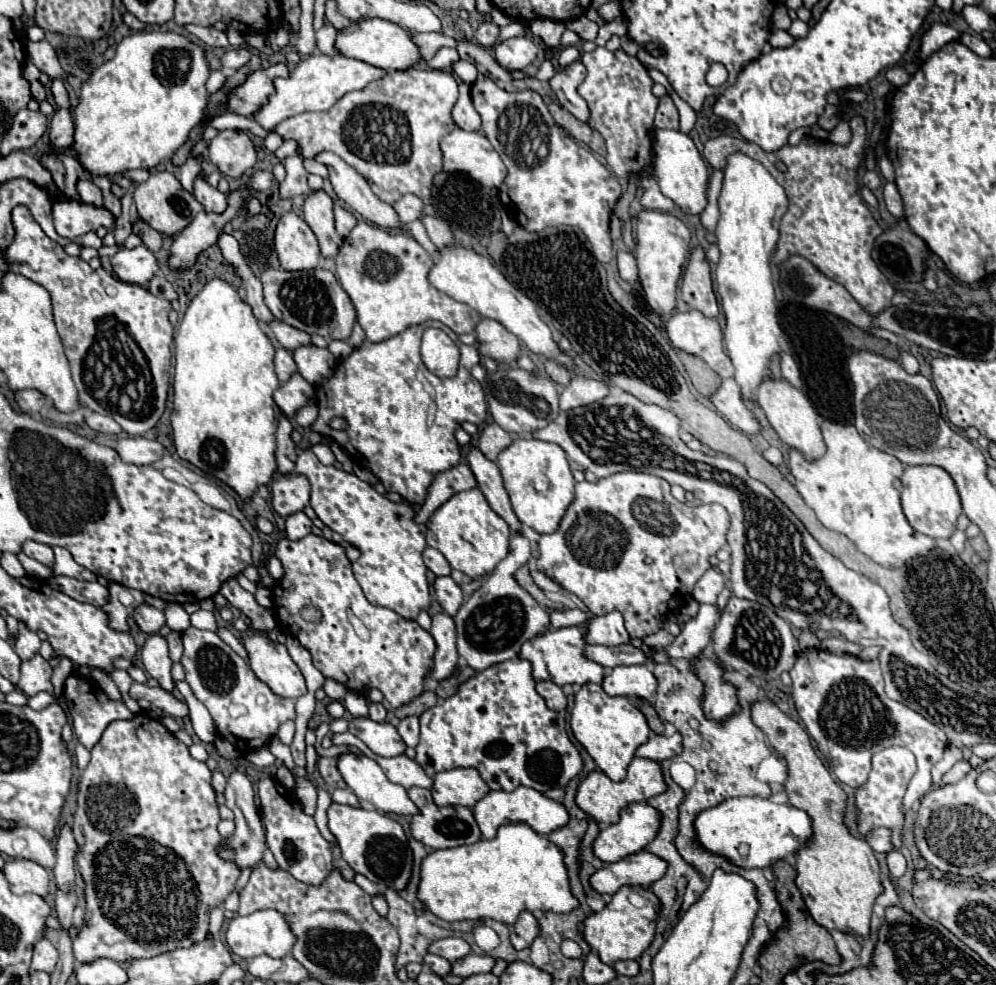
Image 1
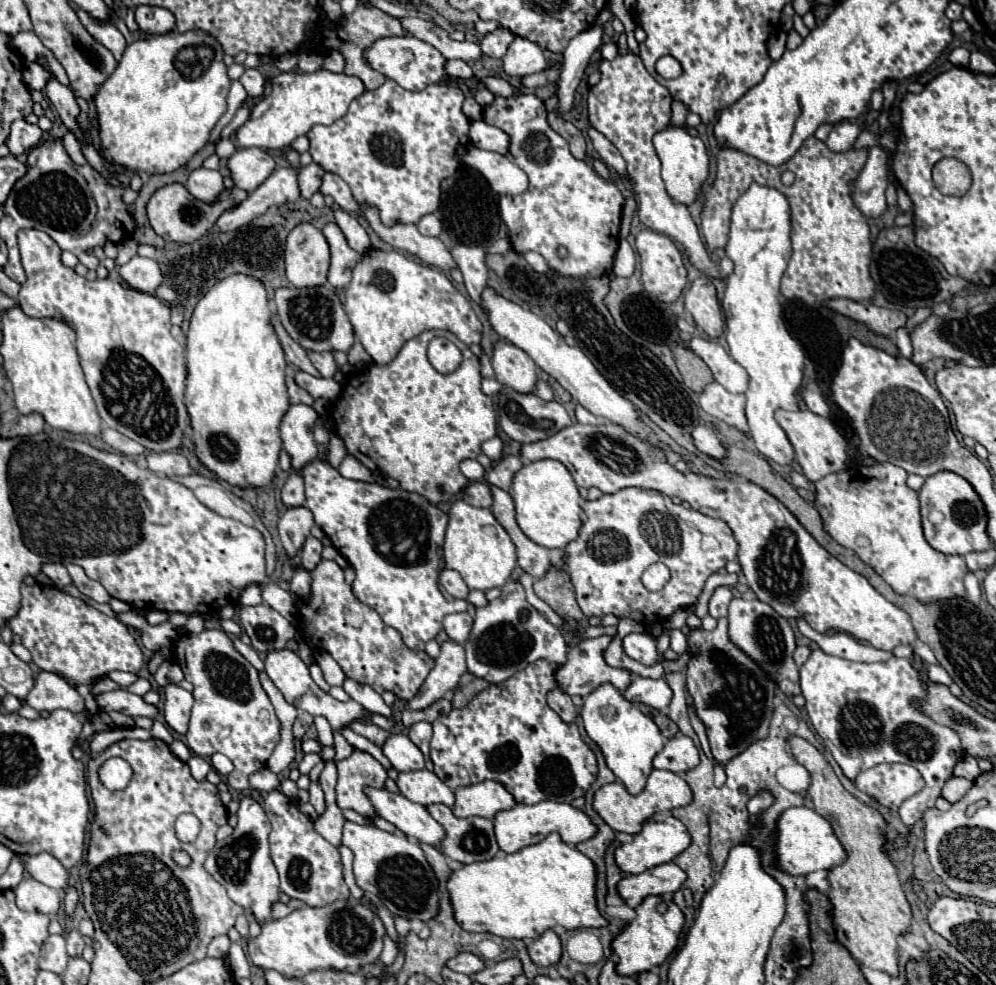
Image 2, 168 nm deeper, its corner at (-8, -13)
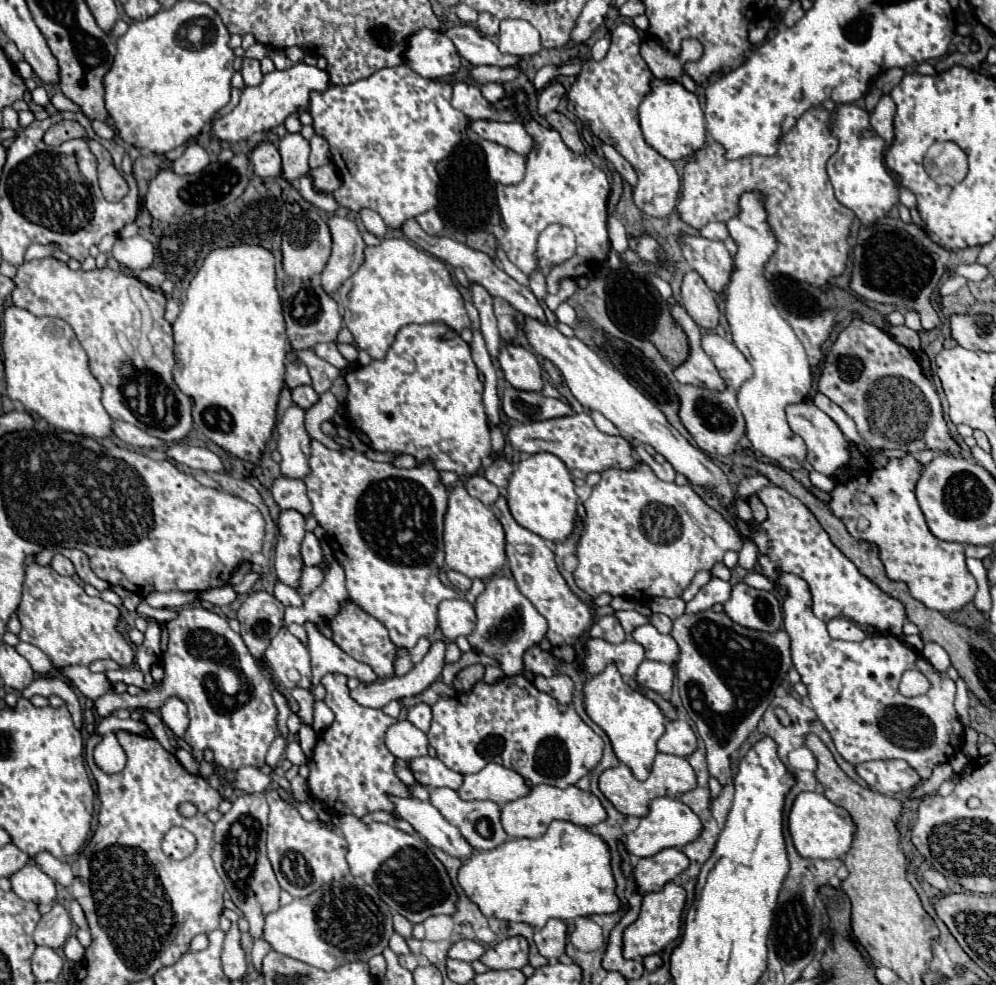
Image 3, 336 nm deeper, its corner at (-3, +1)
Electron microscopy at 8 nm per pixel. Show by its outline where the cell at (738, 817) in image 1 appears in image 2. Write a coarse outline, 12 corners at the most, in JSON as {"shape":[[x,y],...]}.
{"shape":[[810,807],[778,821],[778,867],[790,875],[832,869],[846,851]]}

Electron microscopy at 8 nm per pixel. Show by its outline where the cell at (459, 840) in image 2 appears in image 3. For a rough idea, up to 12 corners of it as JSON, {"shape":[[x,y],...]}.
{"shape":[[431,789],[431,803],[475,851],[505,843],[493,801]]}

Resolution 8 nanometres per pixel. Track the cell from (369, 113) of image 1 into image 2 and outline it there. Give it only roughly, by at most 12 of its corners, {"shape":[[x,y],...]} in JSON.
{"shape":[[392,79],[310,153],[380,221],[418,223],[470,147],[464,93]]}

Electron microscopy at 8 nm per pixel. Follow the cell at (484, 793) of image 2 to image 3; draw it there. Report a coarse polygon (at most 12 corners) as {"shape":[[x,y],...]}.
{"shape":[[497,763],[465,775],[463,801],[499,807],[525,793],[523,777]]}

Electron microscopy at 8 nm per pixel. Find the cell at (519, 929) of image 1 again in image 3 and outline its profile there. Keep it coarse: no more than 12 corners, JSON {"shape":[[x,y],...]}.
{"shape":[[549,919],[533,941],[547,959],[565,953],[567,925]]}

